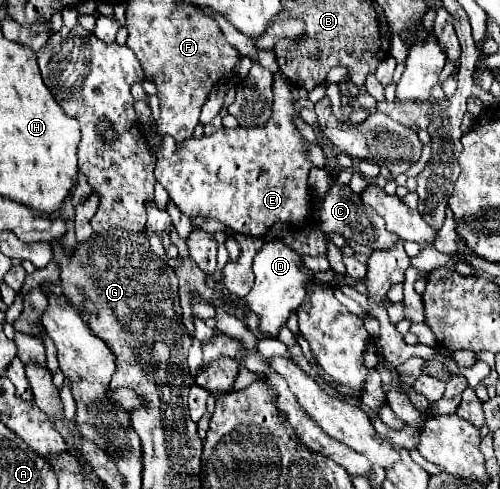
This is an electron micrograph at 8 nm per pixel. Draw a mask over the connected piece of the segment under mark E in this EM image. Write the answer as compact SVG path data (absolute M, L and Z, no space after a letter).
M280 72L274 74L274 92L276 92L276 96L274 96L274 104L272 104L272 116L270 116L270 120L268 120L264 126L256 126L256 128L242 128L242 126L238 126L238 128L222 128L222 130L218 130L218 132L210 134L210 136L202 136L202 138L194 138L194 136L192 136L192 138L182 140L182 142L176 142L176 140L170 138L168 134L162 136L162 144L160 144L160 148L156 150L156 170L154 170L154 176L156 176L156 180L168 190L172 202L174 202L184 214L188 214L190 218L216 218L216 220L224 222L226 226L230 226L234 232L240 232L240 234L246 234L246 236L266 236L268 228L270 228L274 222L288 222L288 224L294 224L294 226L304 226L304 224L306 224L308 214L312 214L312 204L310 204L310 198L308 198L308 182L306 182L312 164L306 160L306 150L304 150L304 146L302 146L302 136L300 136L300 132L296 130L296 126L292 124L292 118L294 118L298 112L296 112L294 106L292 106L290 86L292 86L292 84L290 84L290 80L288 80L284 74L280 74Z

